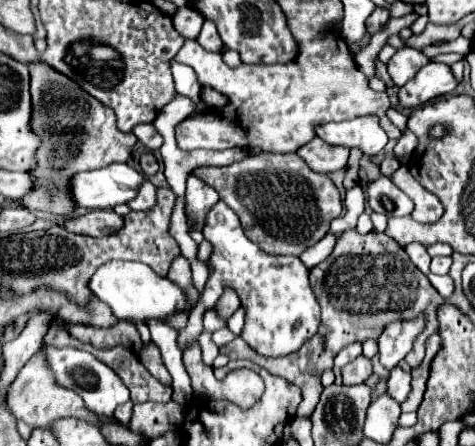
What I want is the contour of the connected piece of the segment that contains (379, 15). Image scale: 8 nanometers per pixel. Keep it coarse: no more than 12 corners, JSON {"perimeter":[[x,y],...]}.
{"perimeter":[[376,7],[367,19],[367,32],[379,32],[389,19],[389,11]]}

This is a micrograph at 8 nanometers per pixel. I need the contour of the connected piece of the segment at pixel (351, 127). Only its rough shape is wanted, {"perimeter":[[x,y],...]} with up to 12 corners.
{"perimeter":[[377,116],[319,126],[329,144],[379,154],[389,140]]}

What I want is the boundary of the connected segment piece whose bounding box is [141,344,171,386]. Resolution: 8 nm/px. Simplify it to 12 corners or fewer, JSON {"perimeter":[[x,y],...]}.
{"perimeter":[[155,344],[143,346],[141,362],[161,384],[171,376]]}

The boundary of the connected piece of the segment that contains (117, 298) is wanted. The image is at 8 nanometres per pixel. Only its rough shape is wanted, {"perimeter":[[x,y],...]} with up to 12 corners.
{"perimeter":[[101,264],[89,286],[119,320],[191,308],[147,264]]}

